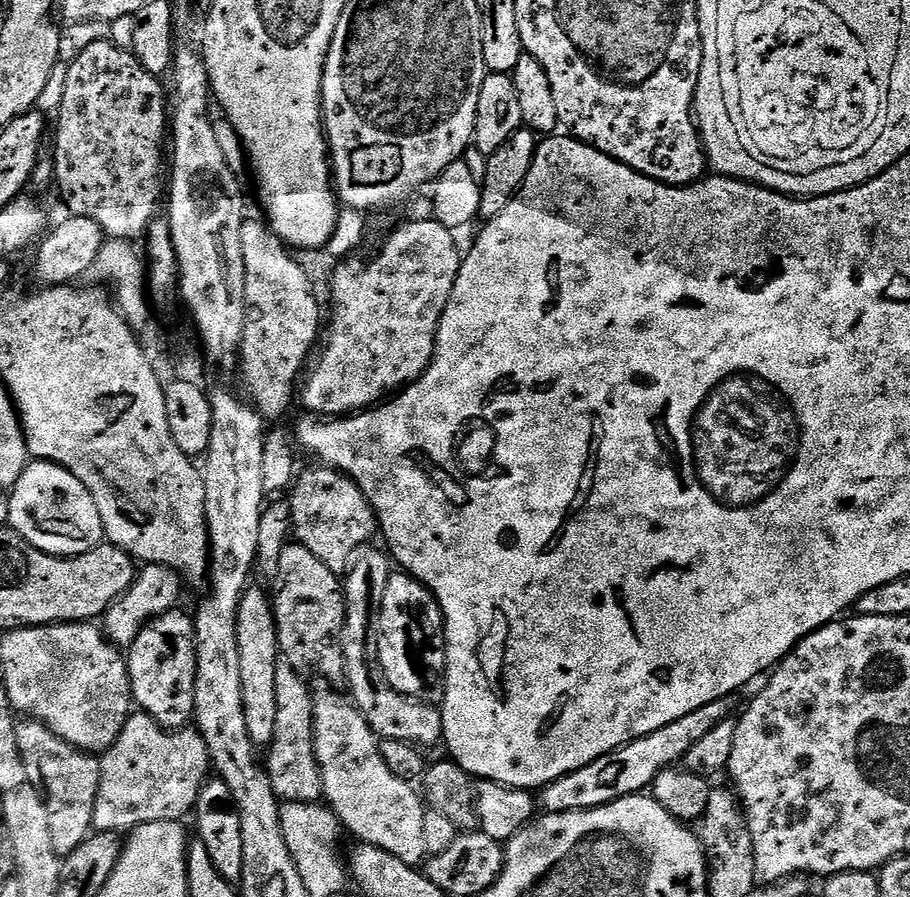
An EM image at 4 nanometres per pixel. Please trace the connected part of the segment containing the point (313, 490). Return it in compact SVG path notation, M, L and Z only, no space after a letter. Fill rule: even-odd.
M321 466L321 468L312 468L306 471L302 476L300 474L291 492L290 532L294 537L295 543L307 550L314 559L326 565L331 572L337 574L347 573L350 565L353 563L352 555L354 555L372 535L375 537L378 532L376 515L372 513L372 507L369 506L368 501L364 499L364 494L361 492L360 487L358 487L349 476L337 472L336 469Z

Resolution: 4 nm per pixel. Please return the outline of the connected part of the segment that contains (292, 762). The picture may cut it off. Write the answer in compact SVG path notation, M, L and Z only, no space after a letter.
M287 662L276 665L276 735L273 736L268 752L268 764L266 760L266 775L268 785L271 786L277 798L284 802L299 802L311 804L319 801L322 796L320 786L320 767L316 762L316 740L312 737L312 706L314 698L308 694L305 680L295 668L291 668Z

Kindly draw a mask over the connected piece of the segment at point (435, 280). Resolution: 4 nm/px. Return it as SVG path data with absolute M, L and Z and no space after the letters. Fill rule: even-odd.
M434 218L428 220L416 220L413 224L404 224L388 241L384 244L384 249L369 262L365 268L344 268L332 280L332 296L336 299L336 317L332 320L332 330L334 332L332 341L324 348L324 353L320 356L320 361L316 364L316 369L310 372L307 380L312 384L312 388L392 388L395 393L408 387L409 384L416 383L424 371L430 366L432 355L436 349L436 335L442 314L450 302L450 294L454 290L454 282L458 278L458 270L462 259L462 248L456 245L453 229L442 226Z

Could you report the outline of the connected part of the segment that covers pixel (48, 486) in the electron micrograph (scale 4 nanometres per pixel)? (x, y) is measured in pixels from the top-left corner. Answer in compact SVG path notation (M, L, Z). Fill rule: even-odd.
M47 460L29 463L18 478L18 482L10 490L8 497L8 524L22 539L25 545L46 552L50 556L71 558L86 554L96 548L104 539L102 518L98 514L98 506L94 506L94 498L90 490L78 478L66 471L60 464L49 464Z

